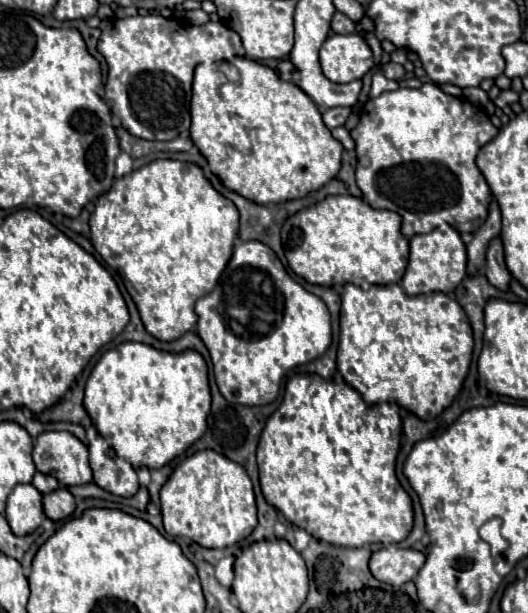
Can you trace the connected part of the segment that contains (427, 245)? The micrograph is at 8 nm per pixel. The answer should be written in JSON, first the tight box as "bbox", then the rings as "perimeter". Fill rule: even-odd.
{"bbox":[395,224,467,296],"perimeter":[[[447,224],[429,234],[417,234],[409,240],[409,264],[403,278],[395,284],[403,286],[409,296],[429,292],[453,292],[467,272],[467,250],[459,232]]]}

